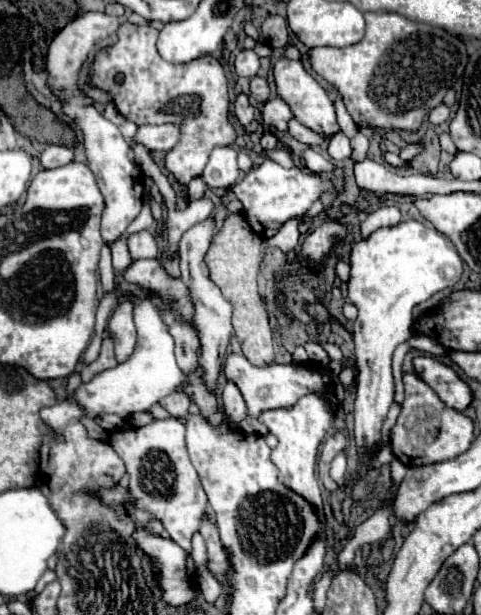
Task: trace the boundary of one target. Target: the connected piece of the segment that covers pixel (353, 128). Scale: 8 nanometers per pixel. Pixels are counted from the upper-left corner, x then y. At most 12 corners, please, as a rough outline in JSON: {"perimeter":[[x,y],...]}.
{"perimeter":[[341,97],[335,99],[337,123],[347,137],[359,129],[347,113]]}

